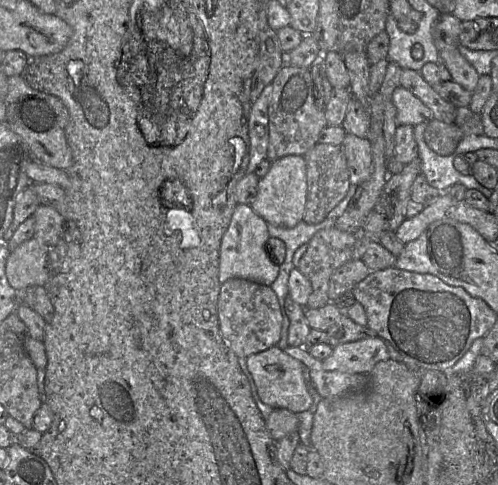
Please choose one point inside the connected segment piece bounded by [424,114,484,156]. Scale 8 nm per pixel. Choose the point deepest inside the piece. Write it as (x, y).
(442, 138)

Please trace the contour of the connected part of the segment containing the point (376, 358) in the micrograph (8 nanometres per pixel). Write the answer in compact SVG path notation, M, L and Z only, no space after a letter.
M371 337L333 347L332 354L323 360L322 365L327 371L369 374L378 362L389 358L389 353L382 339L380 337Z

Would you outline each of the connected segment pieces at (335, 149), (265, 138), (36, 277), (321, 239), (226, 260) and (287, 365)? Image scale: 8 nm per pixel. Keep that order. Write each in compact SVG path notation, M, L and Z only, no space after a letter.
M317 143L304 156L307 175L307 200L303 221L318 224L328 218L329 213L346 196L350 183L347 160L342 144Z
M267 85L258 100L253 103L248 122L250 139L250 159L247 173L255 172L257 166L267 158L269 145L268 107L272 94L272 85Z
M35 237L10 251L6 261L6 276L17 291L30 286L45 286L49 247Z
M336 227L318 231L308 243L308 249L299 262L297 269L310 281L312 293L305 309L320 308L329 303L329 281L334 271L347 262L359 259L356 250L358 234L345 232Z
M238 204L221 242L220 283L240 278L271 286L278 277L280 266L274 264L266 252L269 238L267 222L252 209L251 205Z
M277 346L248 356L246 362L263 403L273 409L288 409L294 413L304 412L312 407L313 398L304 376L306 366L302 362Z

